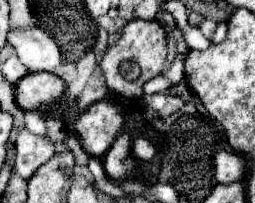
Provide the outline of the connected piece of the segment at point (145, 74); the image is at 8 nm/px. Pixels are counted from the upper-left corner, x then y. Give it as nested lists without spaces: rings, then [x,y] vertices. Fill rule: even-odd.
[[[137,18],[137,20],[129,20],[121,32],[121,38],[103,52],[99,66],[101,66],[101,72],[107,80],[107,86],[113,92],[117,92],[117,94],[143,94],[143,84],[163,72],[165,58],[167,58],[167,40],[165,40],[165,30],[161,28],[161,24],[157,20],[147,22],[147,20]],[[123,62],[135,62],[141,68],[141,74],[137,80],[125,82],[125,78],[121,76],[121,70],[119,70]]]

